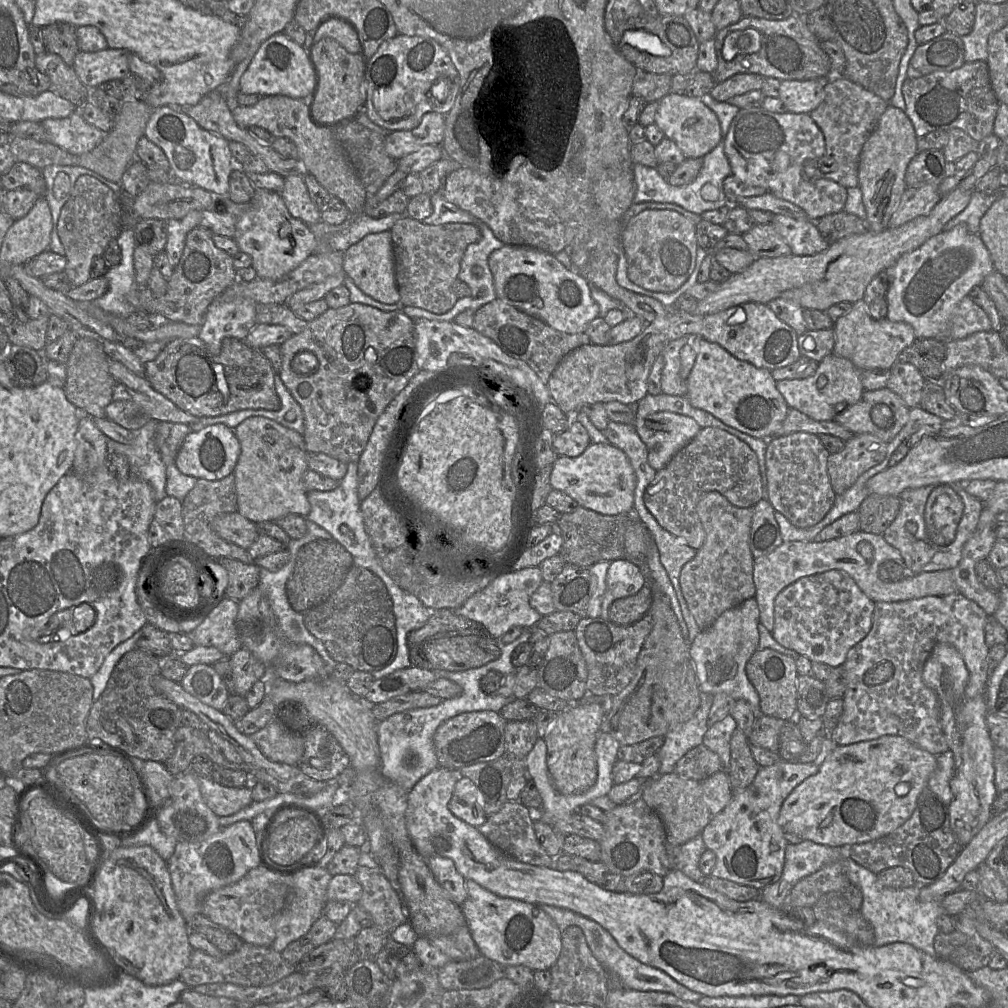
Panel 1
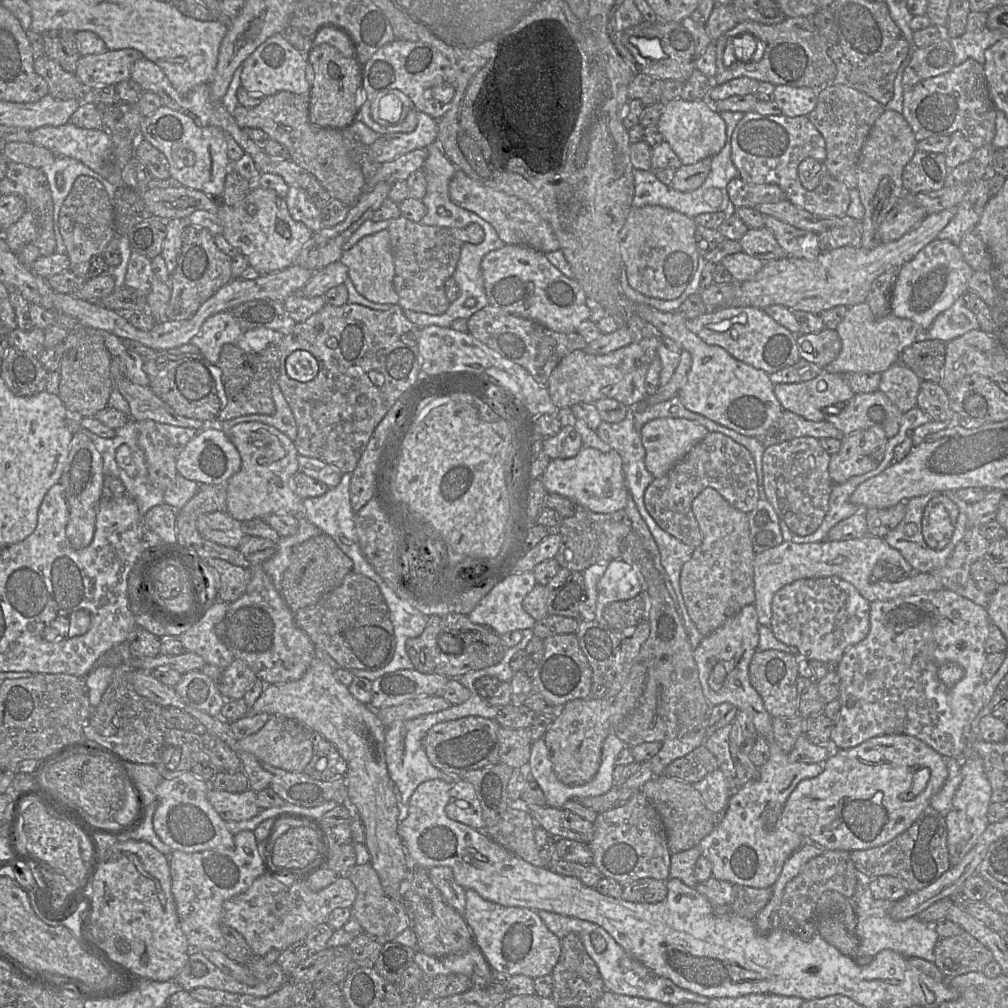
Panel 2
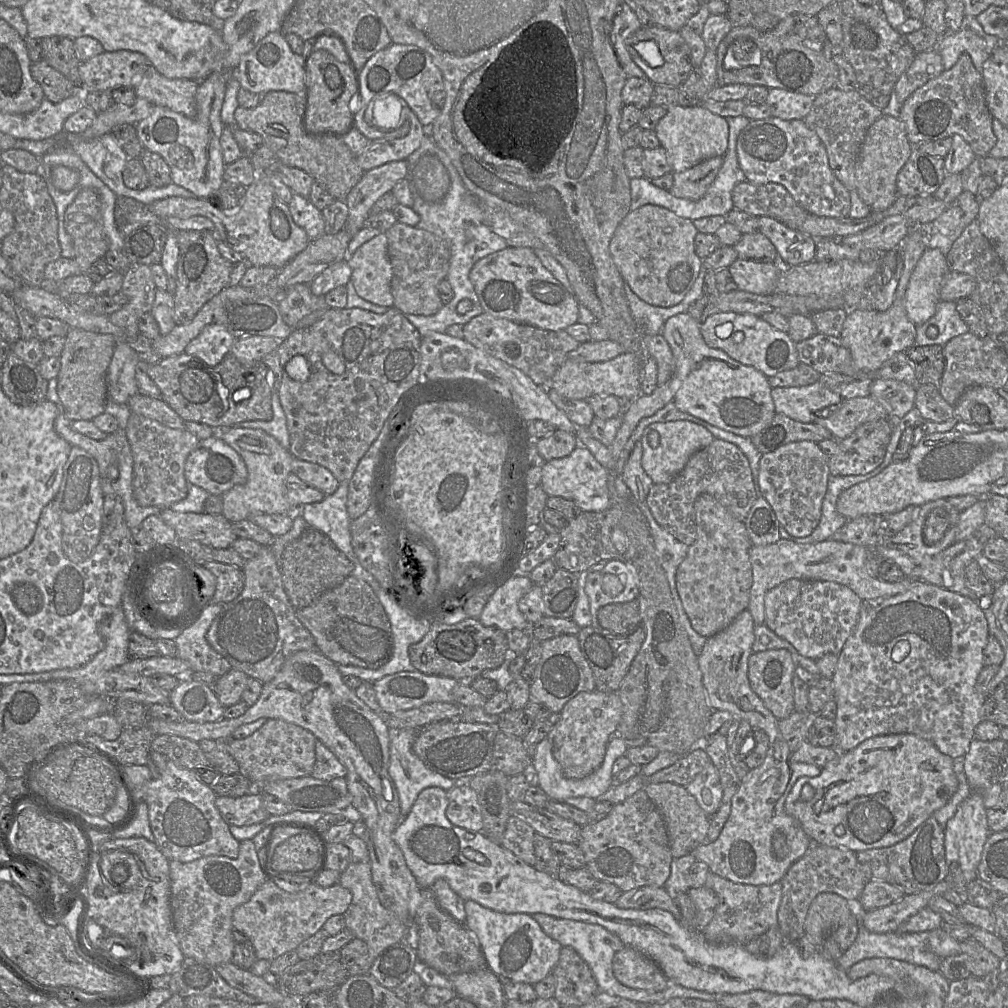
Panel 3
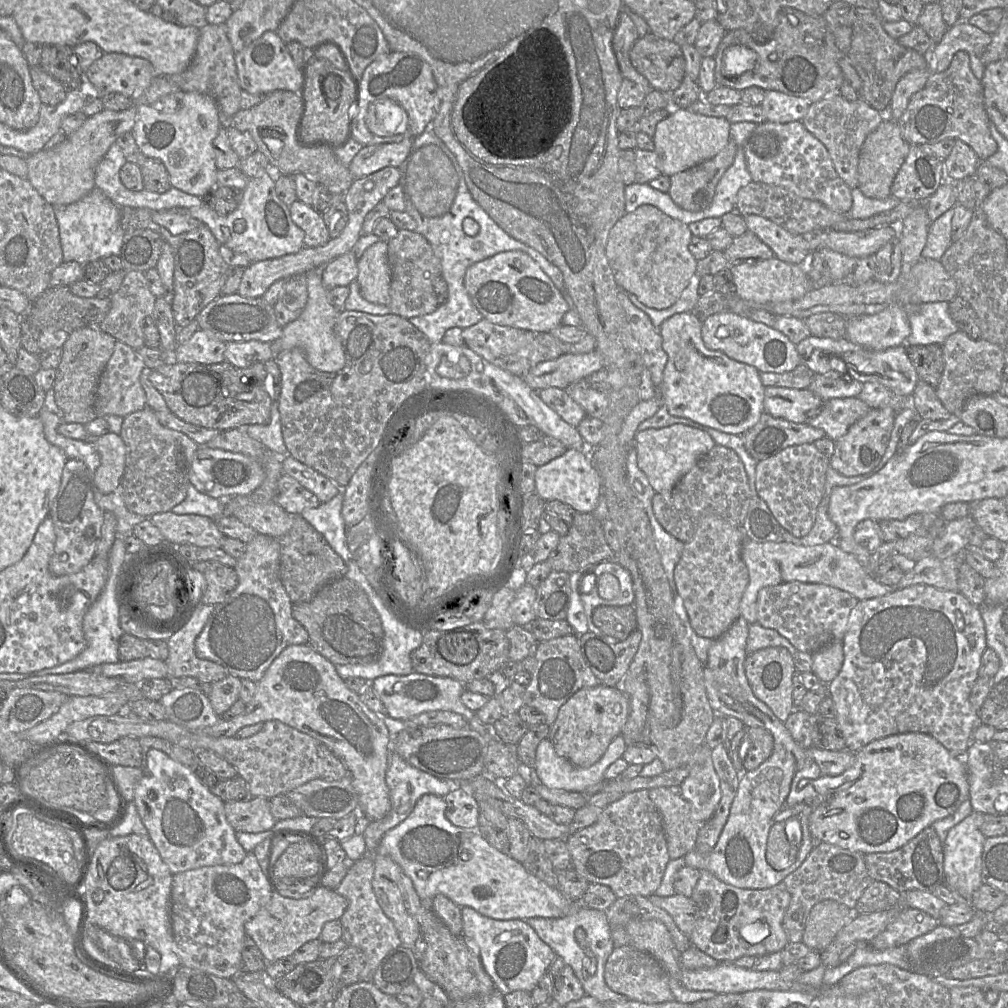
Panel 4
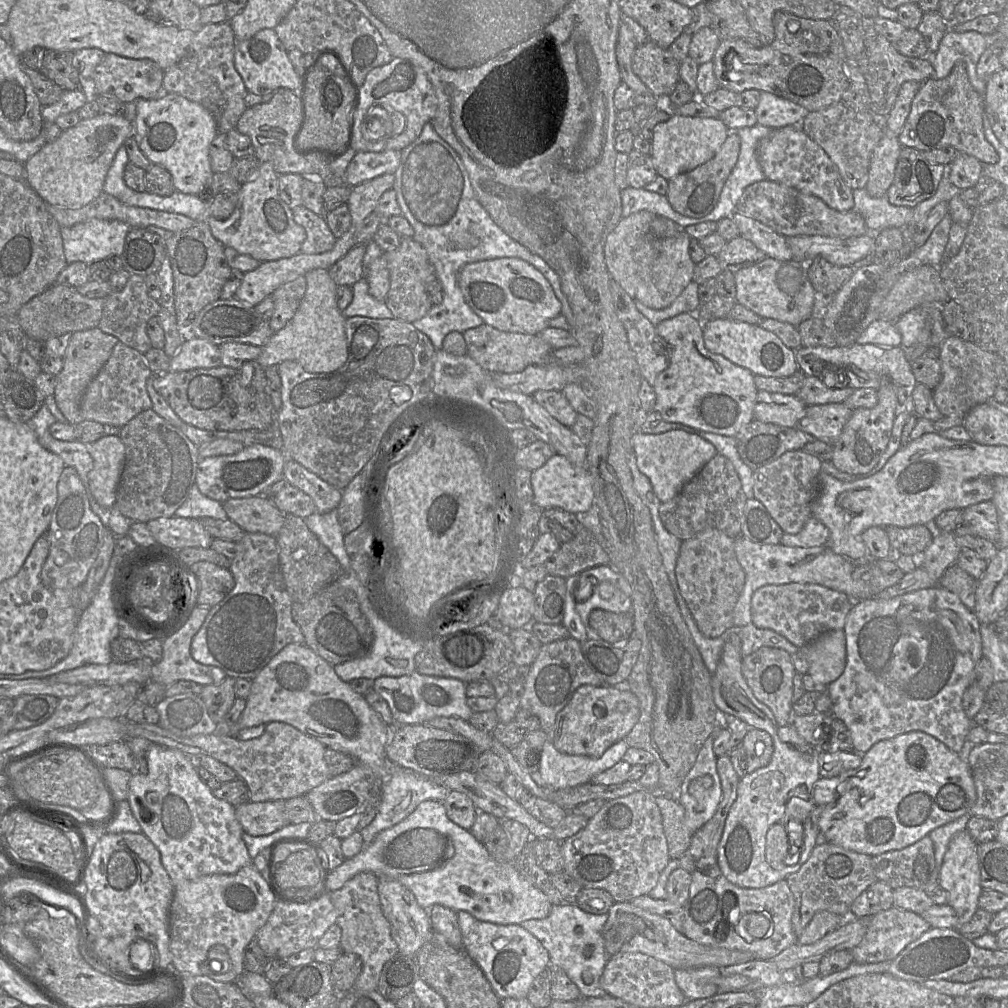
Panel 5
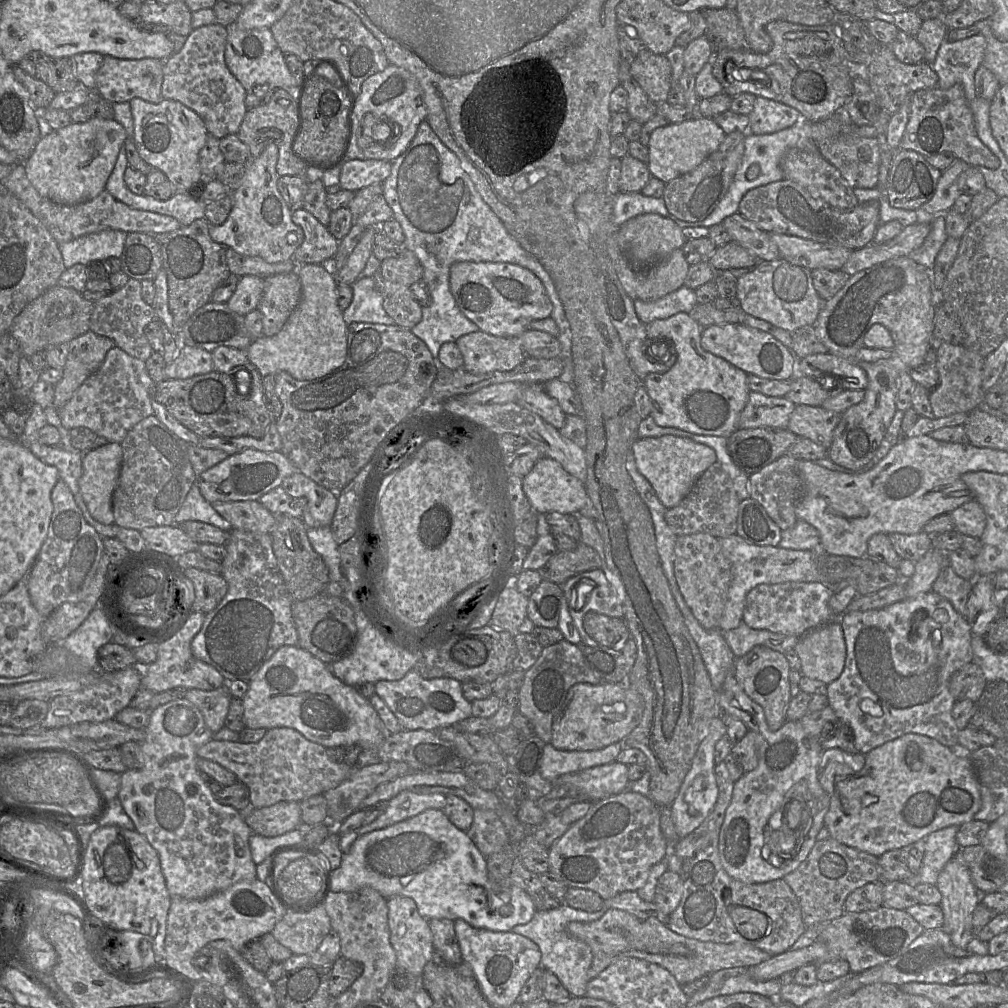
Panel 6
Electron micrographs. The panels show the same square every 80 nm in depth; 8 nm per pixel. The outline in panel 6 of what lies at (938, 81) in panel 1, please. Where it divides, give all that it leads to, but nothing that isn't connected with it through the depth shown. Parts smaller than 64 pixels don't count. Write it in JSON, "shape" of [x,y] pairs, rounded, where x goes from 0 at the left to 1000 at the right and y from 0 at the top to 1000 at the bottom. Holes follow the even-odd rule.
{"shape":[[[952,83],[940,88],[914,88],[905,93],[903,113],[892,148],[906,149],[917,156],[941,150],[964,165],[983,168],[991,165],[990,156],[969,134],[965,111]]]}

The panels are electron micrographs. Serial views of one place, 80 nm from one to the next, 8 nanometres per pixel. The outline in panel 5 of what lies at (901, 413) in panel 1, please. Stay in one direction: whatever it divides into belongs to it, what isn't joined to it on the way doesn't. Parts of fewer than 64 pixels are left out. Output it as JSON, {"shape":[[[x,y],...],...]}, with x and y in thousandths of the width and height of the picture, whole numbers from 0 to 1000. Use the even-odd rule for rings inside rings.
{"shape":[[[837,400],[803,402],[790,424],[809,436],[826,441],[845,409]]]}

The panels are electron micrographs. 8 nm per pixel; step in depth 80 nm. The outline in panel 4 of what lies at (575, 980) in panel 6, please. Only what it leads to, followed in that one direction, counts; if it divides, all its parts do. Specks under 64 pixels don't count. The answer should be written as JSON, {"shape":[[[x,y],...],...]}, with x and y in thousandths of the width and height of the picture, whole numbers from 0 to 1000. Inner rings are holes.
{"shape":[[[575,899],[557,911],[530,910],[521,914],[531,923],[536,932],[547,939],[552,949],[558,950],[568,961],[582,988],[587,988],[597,995],[604,993],[621,994],[624,992],[621,988],[607,983],[599,971],[601,954],[610,940],[599,904]],[[572,921],[577,921],[581,926],[578,938],[570,930]]]}

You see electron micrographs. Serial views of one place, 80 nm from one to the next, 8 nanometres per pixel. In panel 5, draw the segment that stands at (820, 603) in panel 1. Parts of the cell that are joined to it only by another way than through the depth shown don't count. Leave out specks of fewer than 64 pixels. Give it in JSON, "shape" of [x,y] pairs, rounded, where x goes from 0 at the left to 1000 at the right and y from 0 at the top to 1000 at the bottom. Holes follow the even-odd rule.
{"shape":[[[760,580],[750,585],[746,591],[745,614],[752,624],[767,625],[796,644],[821,626],[836,625],[845,602],[846,596],[839,589],[814,580]]]}

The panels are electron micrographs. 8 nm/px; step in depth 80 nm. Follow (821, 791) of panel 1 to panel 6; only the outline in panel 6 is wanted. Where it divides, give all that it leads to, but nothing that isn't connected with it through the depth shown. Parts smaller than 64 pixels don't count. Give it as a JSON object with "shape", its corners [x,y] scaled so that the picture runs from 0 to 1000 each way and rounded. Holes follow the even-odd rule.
{"shape":[[[901,727],[885,735],[864,744],[858,749],[858,759],[856,763],[848,767],[841,759],[833,756],[823,756],[813,768],[813,777],[819,788],[823,791],[823,801],[817,811],[817,820],[823,826],[823,831],[839,839],[873,850],[878,845],[899,840],[911,833],[918,831],[923,826],[938,821],[940,819],[954,817],[966,813],[966,809],[974,799],[971,776],[967,763],[961,752],[950,751],[945,745],[930,734],[918,729]]]}

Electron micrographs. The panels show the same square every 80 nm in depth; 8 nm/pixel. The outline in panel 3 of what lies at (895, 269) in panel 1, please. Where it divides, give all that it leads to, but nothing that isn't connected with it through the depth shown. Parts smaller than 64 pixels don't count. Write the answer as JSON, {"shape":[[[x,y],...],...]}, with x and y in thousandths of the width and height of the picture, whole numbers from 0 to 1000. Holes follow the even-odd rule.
{"shape":[[[920,245],[911,258],[898,291],[900,313],[908,322],[921,318],[929,309],[934,282],[942,269],[938,253]]]}

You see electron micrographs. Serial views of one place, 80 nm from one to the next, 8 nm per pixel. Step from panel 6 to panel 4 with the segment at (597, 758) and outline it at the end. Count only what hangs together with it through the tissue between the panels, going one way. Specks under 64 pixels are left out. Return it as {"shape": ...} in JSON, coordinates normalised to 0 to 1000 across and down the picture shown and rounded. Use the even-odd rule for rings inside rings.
{"shape":[[[616,729],[610,731],[601,746],[585,761],[576,762],[555,750],[544,732],[537,734],[532,744],[531,764],[538,778],[546,783],[579,786],[599,775],[599,767],[618,750],[622,738]]]}

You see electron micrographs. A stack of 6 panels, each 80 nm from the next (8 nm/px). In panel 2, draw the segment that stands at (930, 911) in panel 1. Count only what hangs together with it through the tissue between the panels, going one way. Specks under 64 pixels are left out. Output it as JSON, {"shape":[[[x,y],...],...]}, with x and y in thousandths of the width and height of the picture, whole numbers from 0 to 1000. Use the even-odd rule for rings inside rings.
{"shape":[[[851,864],[851,873],[847,892],[851,899],[851,916],[848,928],[851,939],[847,950],[867,949],[877,941],[886,942],[899,950],[910,949],[921,954],[928,954],[927,938],[933,931],[929,925],[929,915],[916,915],[910,909],[889,914],[883,909],[883,902],[890,894],[869,892],[863,883],[864,871]]]}

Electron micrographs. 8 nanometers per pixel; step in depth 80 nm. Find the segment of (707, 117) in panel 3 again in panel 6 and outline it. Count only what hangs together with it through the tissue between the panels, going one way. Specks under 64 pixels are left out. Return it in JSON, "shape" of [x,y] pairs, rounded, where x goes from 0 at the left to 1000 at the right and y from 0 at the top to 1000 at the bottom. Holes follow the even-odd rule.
{"shape":[[[692,116],[676,122],[664,122],[650,128],[643,143],[643,168],[647,176],[653,177],[660,183],[669,177],[689,168],[705,152],[707,152],[720,133],[704,116]]]}

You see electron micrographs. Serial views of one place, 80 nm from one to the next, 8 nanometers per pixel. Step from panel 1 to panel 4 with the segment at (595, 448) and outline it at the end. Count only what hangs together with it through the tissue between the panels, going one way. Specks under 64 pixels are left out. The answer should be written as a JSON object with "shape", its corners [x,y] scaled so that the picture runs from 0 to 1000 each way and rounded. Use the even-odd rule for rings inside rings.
{"shape":[[[563,445],[557,452],[533,463],[531,489],[540,497],[554,496],[563,500],[573,509],[586,509],[596,491],[596,475],[580,446]]]}

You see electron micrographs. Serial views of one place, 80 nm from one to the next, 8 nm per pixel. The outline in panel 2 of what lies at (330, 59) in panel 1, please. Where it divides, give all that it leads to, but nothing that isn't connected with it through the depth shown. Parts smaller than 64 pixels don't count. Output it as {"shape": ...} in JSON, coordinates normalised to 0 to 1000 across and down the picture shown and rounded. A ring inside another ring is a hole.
{"shape":[[[318,44],[306,54],[309,87],[306,95],[307,119],[318,126],[339,129],[348,119],[352,96],[359,84],[359,64],[352,57],[340,56],[332,47]]]}

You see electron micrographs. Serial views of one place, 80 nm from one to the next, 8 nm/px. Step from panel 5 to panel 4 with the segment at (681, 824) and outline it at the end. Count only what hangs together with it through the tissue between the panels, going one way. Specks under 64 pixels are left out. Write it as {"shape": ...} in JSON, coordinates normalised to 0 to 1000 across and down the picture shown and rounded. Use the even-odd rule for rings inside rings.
{"shape":[[[647,782],[644,784],[644,791],[657,811],[658,822],[665,852],[679,850],[683,845],[688,843],[695,817],[688,814],[686,799],[676,790],[673,782]]]}

